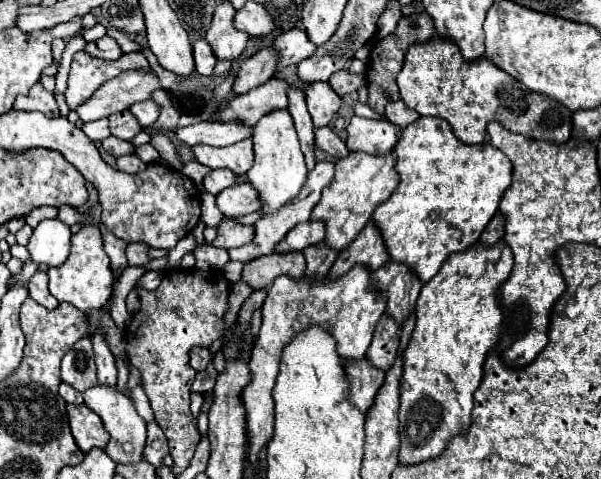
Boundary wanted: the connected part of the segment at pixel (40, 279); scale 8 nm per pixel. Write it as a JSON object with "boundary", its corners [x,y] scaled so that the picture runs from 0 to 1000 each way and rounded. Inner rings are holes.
{"boundary":[[[60,568],[53,576],[53,585],[47,589],[47,610],[50,610],[53,626],[60,626],[63,635],[70,635],[80,647],[97,639],[97,626],[90,626],[90,618],[83,618],[83,610],[80,610],[80,576],[77,576],[77,568]]]}

